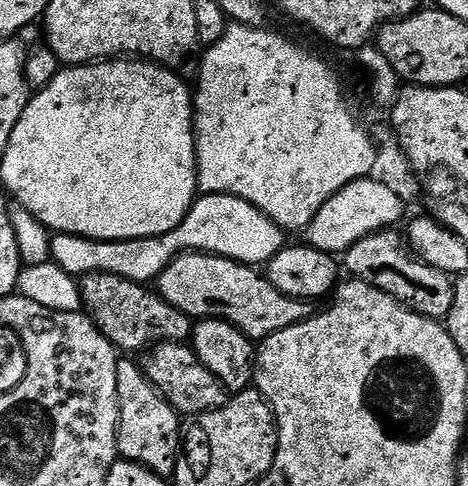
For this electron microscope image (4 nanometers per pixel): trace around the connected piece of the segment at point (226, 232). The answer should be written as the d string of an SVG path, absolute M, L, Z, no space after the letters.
M201 194L184 220L165 235L137 239L87 239L81 235L53 234L51 262L77 277L83 277L90 271L109 271L111 275L121 275L135 283L152 285L173 261L185 253L217 255L259 268L284 250L284 238L284 228L266 217L262 209L250 205L250 201L233 195Z

